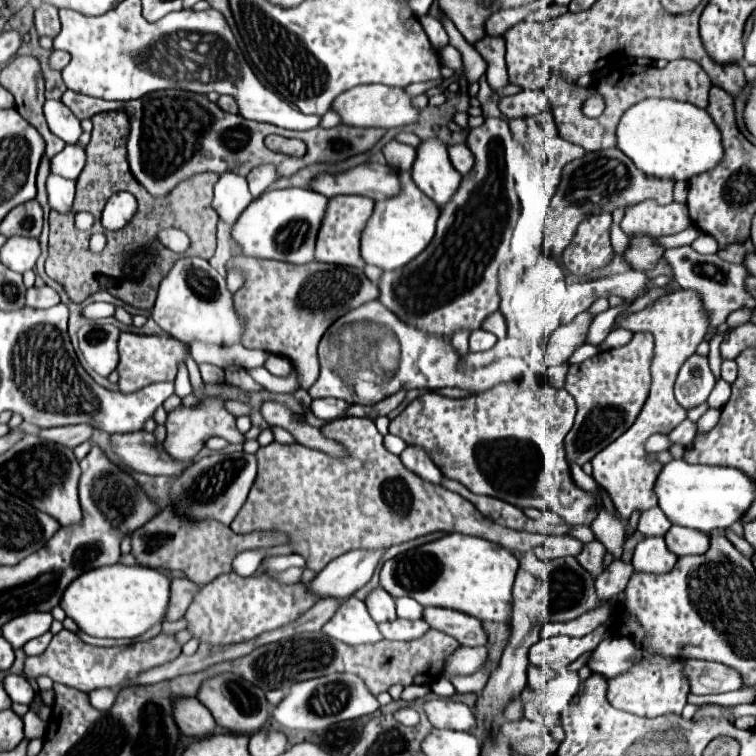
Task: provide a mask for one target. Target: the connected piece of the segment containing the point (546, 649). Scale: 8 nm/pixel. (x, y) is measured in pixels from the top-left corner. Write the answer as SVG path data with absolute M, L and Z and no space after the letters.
M601 625L597 627L593 633L575 639L575 637L551 637L551 639L541 639L539 643L535 643L529 649L529 663L541 669L551 669L551 671L559 671L563 667L567 667L569 663L573 663L577 657L581 657L583 653L593 651L599 641L603 637L607 637L609 625Z

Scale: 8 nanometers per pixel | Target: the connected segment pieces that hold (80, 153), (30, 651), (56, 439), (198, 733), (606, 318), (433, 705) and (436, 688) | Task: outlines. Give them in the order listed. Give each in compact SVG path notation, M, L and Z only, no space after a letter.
M79 143L65 145L65 149L51 159L51 173L57 173L67 179L77 179L83 167L85 167L85 147L81 147Z
M45 633L45 635L35 637L35 639L31 639L29 643L25 643L25 645L23 645L25 655L39 655L39 653L43 653L43 651L47 649L47 645L49 645L51 637L53 637L51 633Z
M67 425L67 427L51 427L51 429L41 429L39 435L47 441L65 445L69 449L75 449L83 441L89 441L93 435L93 425Z
M179 697L179 701L175 701L175 723L179 731L189 737L207 737L215 729L213 715L197 697Z
M609 307L607 311L599 313L599 315L593 319L593 325L591 325L591 329L589 329L587 343L591 343L591 345L599 345L599 343L609 335L615 317L617 317L621 311L623 311L623 307Z
M431 699L423 705L429 723L437 729L453 731L471 731L475 727L475 713L457 701L451 699Z
M441 677L439 681L435 681L435 683L431 685L431 689L433 689L433 693L439 695L439 697L451 697L451 695L455 695L455 687L453 687L445 677Z

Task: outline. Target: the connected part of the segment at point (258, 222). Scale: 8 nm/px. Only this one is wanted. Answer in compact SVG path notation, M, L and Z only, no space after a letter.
M289 187L265 191L261 197L251 201L251 205L247 205L247 209L239 215L239 221L235 221L231 235L243 255L303 265L313 261L315 239L321 227L325 207L327 197L311 189Z

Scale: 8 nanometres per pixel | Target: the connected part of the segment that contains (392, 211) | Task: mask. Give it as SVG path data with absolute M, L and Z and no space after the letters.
M409 171L399 173L401 191L387 201L375 201L375 209L367 219L361 235L361 257L369 265L377 265L383 271L393 271L415 259L433 239L435 223L439 219L439 207L413 183Z

